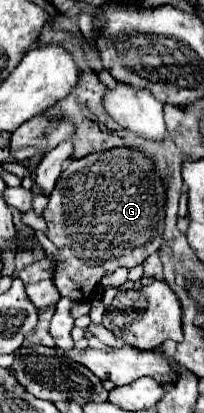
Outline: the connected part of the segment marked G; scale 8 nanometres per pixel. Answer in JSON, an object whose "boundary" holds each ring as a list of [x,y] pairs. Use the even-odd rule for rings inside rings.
{"boundary":[[[113,148],[95,152],[87,158],[67,162],[49,196],[43,218],[47,222],[45,234],[61,254],[61,268],[53,276],[59,294],[77,302],[89,302],[105,274],[115,272],[119,266],[133,268],[159,250],[165,222],[165,186],[155,176],[151,160],[139,150]]]}

